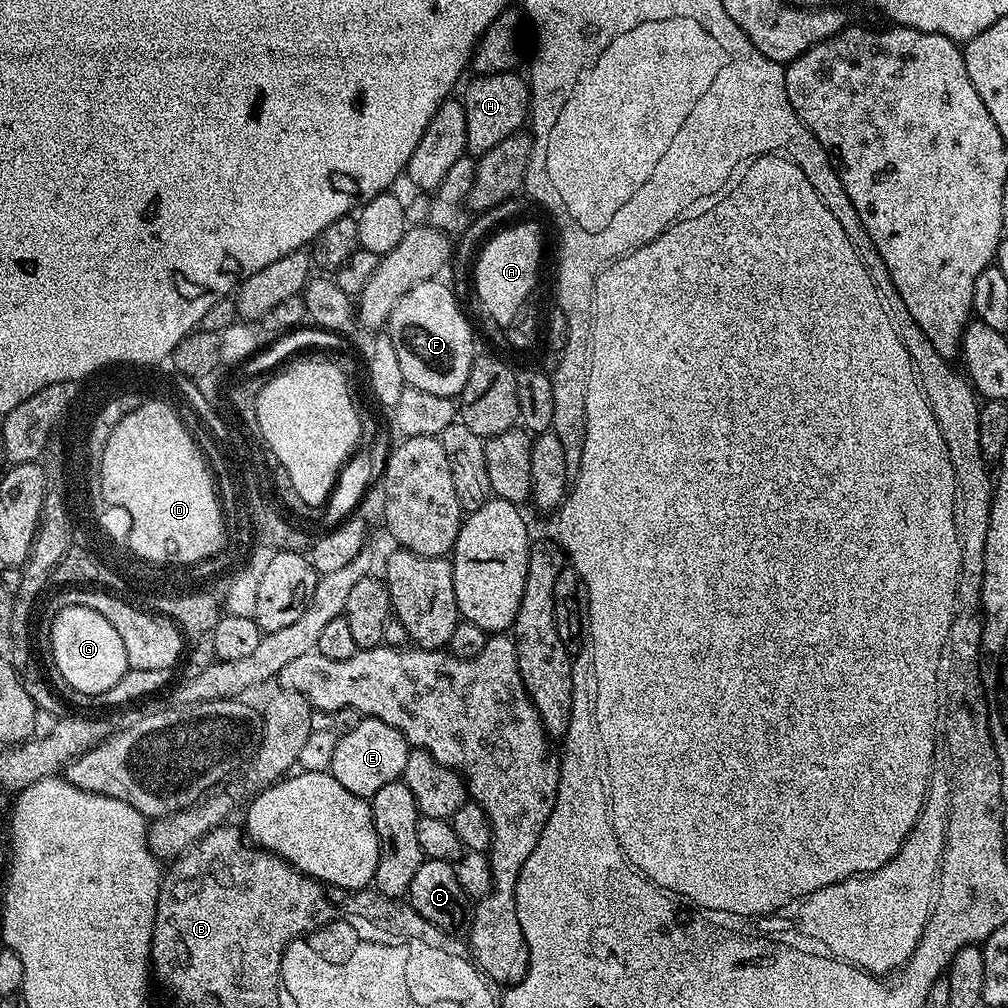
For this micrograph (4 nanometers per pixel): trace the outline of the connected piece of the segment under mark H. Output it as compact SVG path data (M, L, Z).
M515 71L499 72L493 76L477 75L476 80L468 84L462 95L462 103L466 110L467 151L479 158L485 152L494 150L502 138L510 138L510 134L521 131L530 116L530 88Z

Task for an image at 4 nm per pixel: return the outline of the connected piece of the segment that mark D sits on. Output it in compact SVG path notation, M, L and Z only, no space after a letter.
M165 401L138 406L114 426L102 450L101 494L104 503L130 514L134 550L149 558L173 560L177 565L194 566L212 556L224 540L226 525L220 513L221 500L214 475L190 429L180 419L179 411Z

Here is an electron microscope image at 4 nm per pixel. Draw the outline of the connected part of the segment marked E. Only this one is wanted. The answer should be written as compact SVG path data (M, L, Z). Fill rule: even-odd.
M361 718L354 730L343 733L338 740L332 748L330 771L356 796L370 798L382 786L397 783L403 777L410 745L394 726L386 726L386 722L375 718Z

